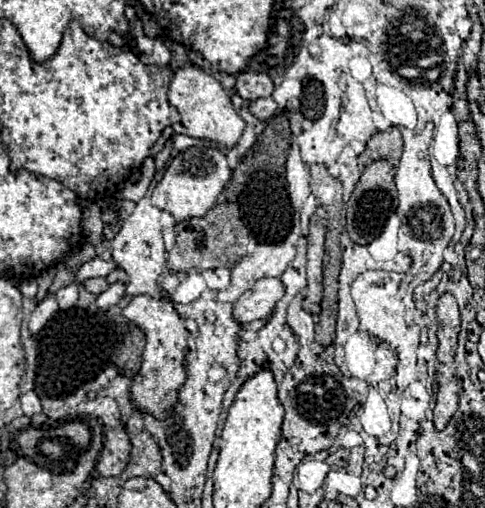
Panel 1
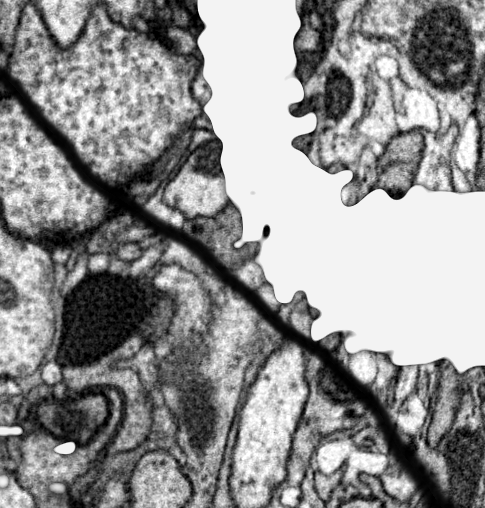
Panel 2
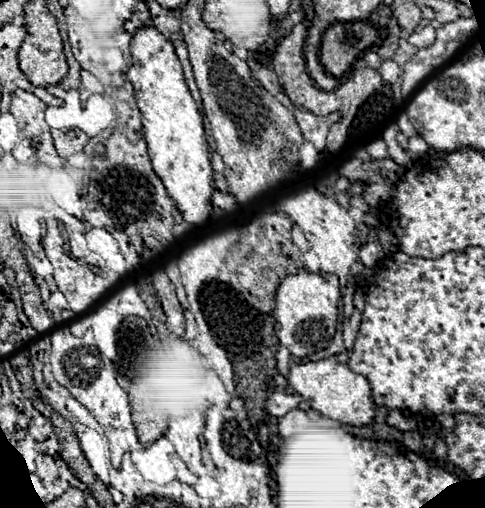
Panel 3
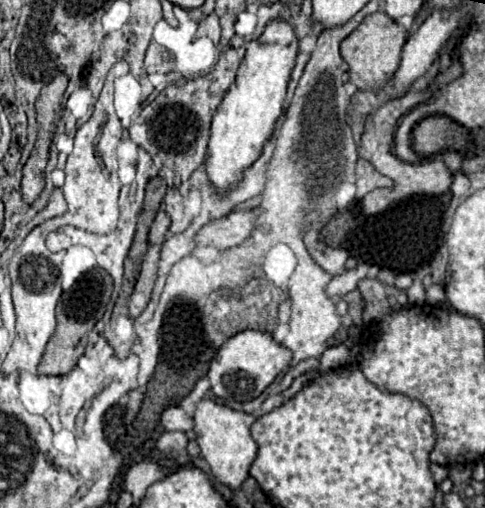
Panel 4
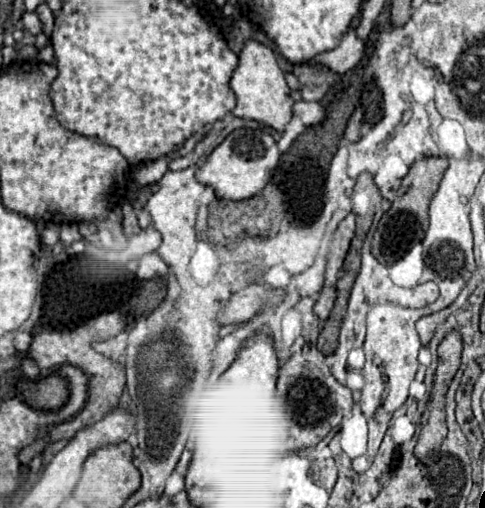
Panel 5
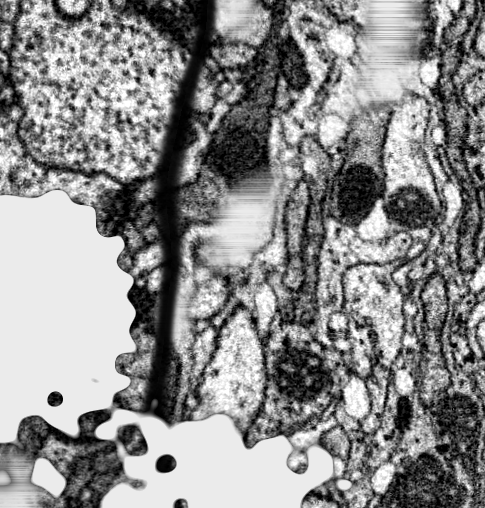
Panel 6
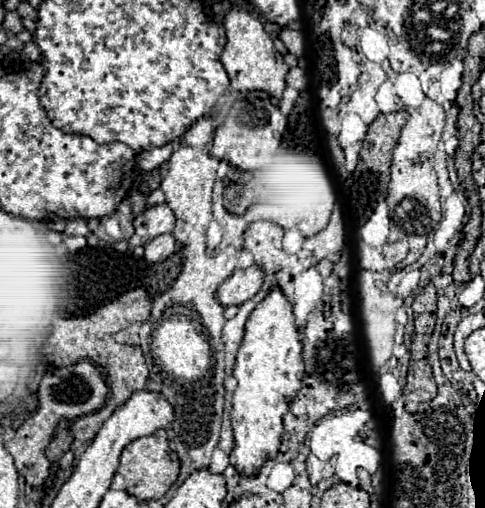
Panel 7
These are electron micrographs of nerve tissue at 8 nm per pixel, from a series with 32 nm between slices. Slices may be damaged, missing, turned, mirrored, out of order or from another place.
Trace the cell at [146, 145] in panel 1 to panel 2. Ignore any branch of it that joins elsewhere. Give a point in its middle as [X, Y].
[109, 107]

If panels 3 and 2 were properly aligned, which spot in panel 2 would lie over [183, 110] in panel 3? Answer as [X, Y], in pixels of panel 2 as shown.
[252, 425]

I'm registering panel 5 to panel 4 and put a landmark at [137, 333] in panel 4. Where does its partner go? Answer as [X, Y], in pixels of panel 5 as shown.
[348, 198]

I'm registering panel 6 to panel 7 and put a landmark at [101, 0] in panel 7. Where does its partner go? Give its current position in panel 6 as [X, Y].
[72, 37]

